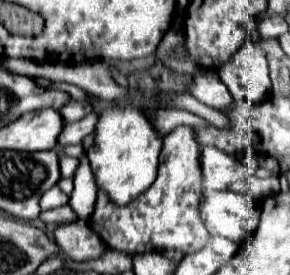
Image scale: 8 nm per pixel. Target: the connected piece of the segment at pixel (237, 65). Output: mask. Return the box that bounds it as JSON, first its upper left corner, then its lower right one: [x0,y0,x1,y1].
[219,40,271,106]

